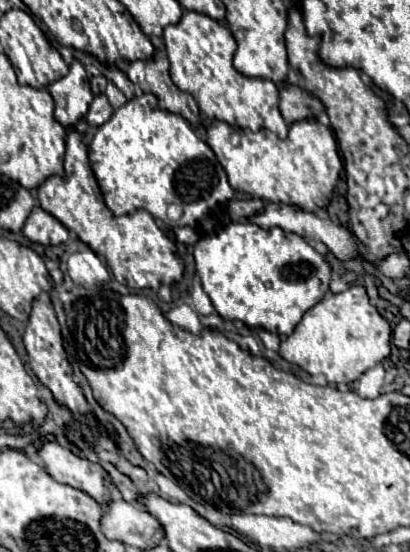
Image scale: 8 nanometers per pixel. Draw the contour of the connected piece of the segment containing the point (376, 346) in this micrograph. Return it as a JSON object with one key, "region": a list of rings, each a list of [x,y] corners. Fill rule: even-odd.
{"region":[[[351,286],[339,294],[325,294],[321,302],[309,308],[295,330],[281,338],[279,356],[311,376],[323,374],[327,382],[351,384],[359,380],[367,368],[373,368],[389,356],[389,340],[389,322],[371,306],[363,286]]]}

